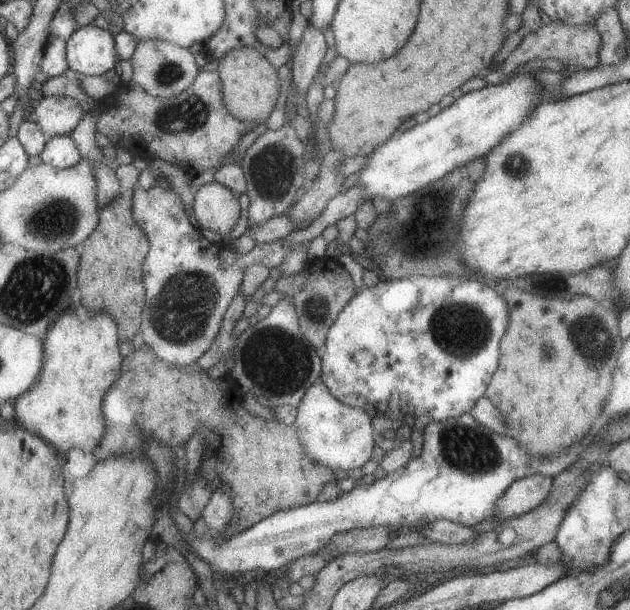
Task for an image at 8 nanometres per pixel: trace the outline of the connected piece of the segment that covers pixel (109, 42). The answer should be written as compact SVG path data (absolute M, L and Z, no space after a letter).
M85 25L78 26L65 43L65 58L68 70L75 71L77 75L102 75L108 69L112 69L116 65L117 53L112 35L107 29L97 26Z

